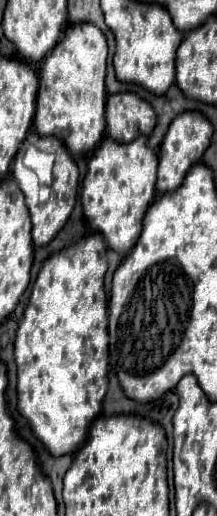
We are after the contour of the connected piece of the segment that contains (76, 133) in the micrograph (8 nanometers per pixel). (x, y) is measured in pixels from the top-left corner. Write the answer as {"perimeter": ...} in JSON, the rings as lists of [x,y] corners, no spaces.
{"perimeter":[[[73,23],[63,39],[45,57],[39,73],[35,129],[41,137],[55,135],[71,155],[97,147],[105,133],[105,61],[107,41],[101,29],[91,23]]]}

